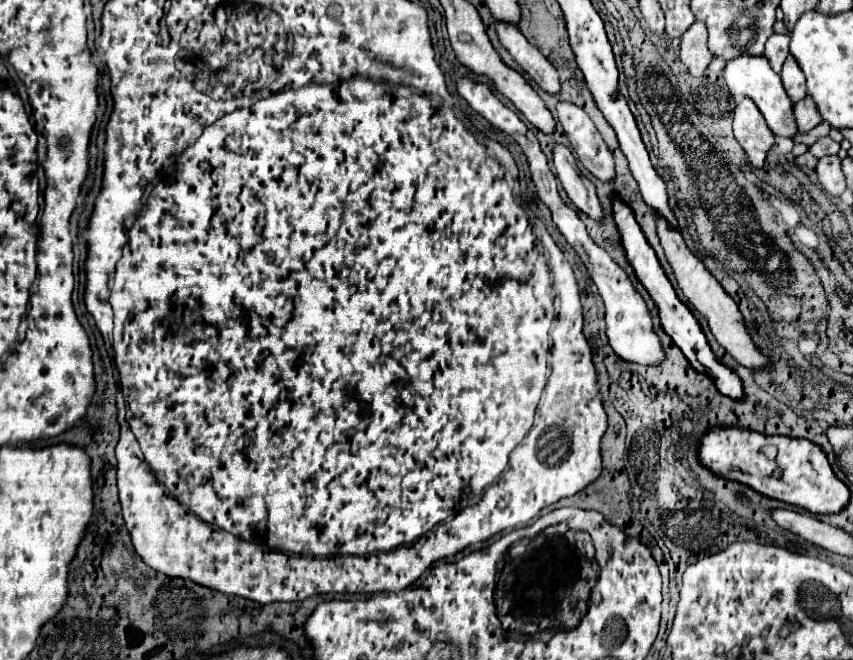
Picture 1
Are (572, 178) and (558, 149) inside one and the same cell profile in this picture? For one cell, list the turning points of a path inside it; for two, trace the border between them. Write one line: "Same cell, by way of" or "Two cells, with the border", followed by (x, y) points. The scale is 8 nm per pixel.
Same cell, by way of (560, 164)

